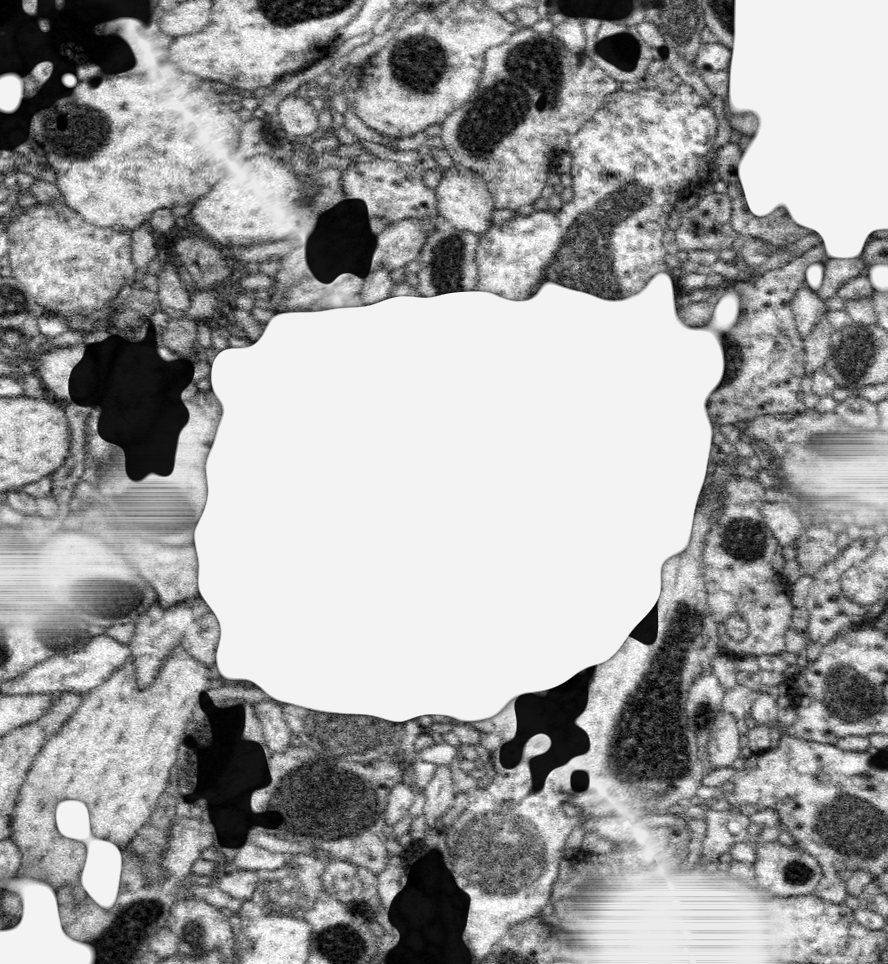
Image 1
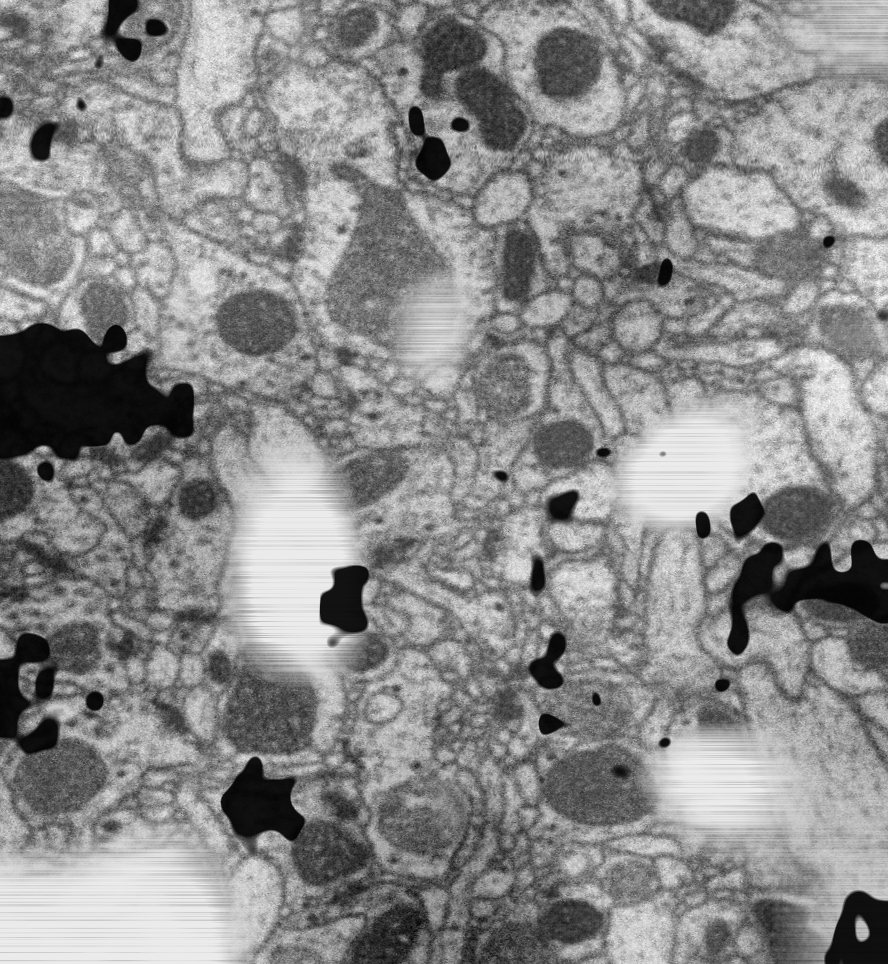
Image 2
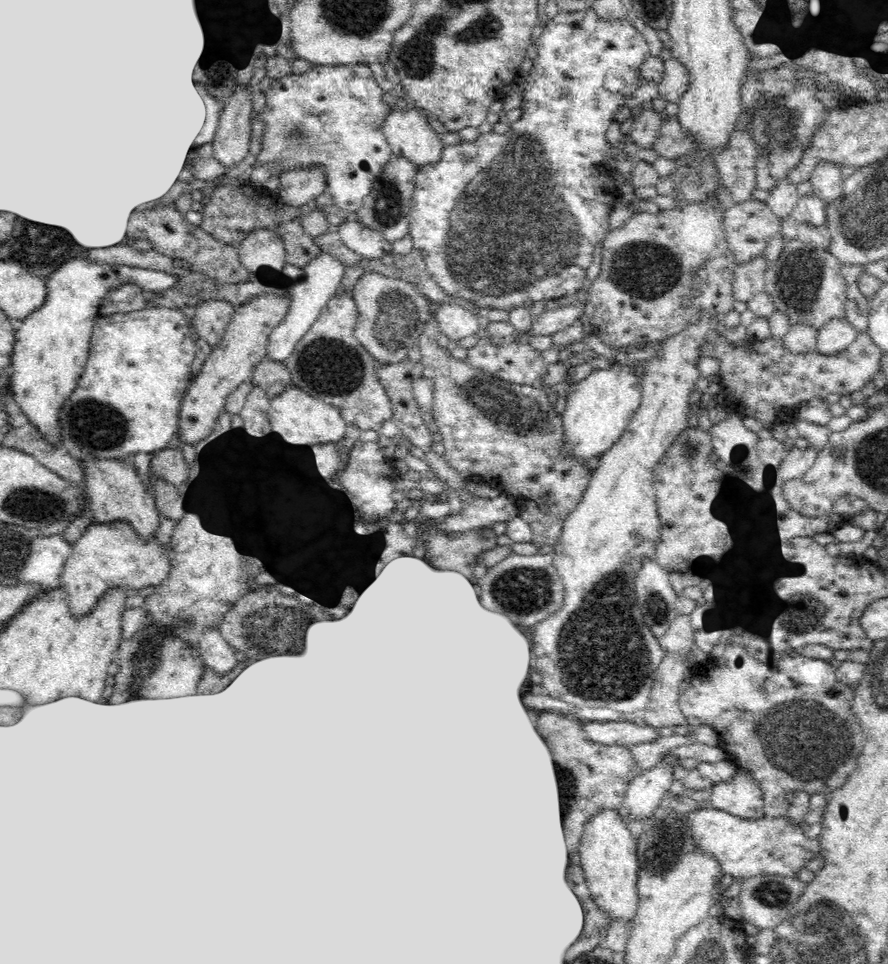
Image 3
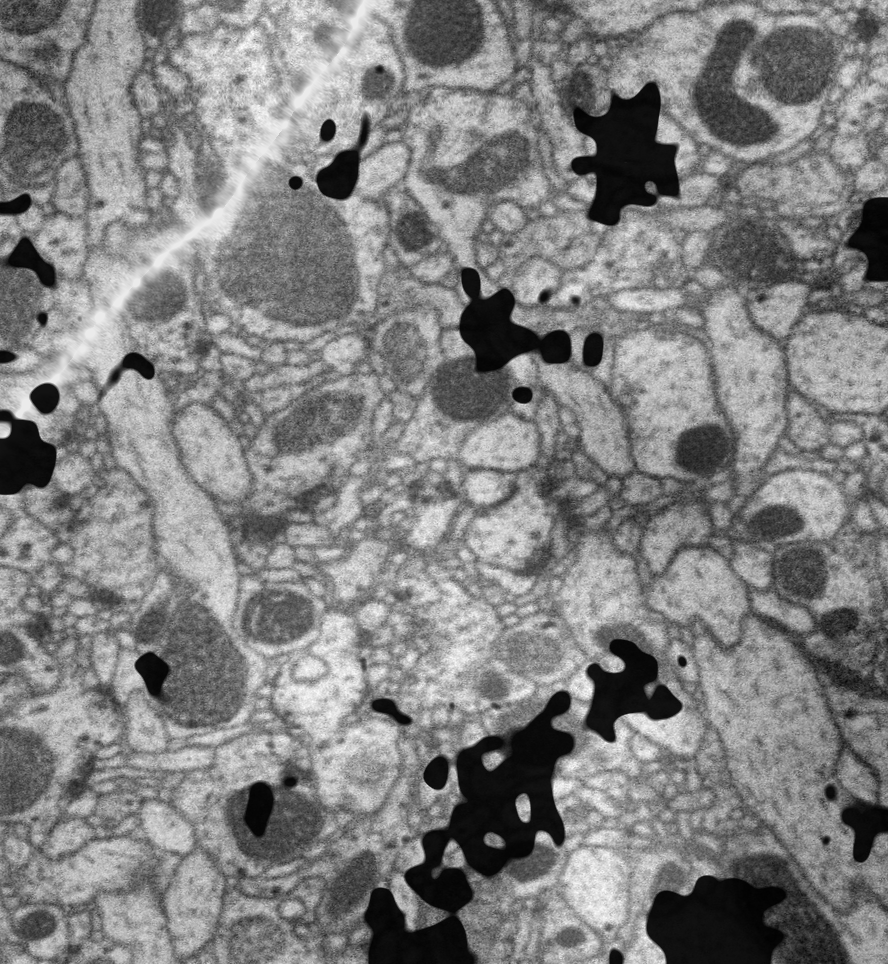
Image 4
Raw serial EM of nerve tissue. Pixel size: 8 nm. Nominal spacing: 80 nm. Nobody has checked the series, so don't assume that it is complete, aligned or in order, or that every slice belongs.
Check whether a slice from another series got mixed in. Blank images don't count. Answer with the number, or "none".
none

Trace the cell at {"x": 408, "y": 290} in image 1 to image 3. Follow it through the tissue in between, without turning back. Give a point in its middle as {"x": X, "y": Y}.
{"x": 368, "y": 243}

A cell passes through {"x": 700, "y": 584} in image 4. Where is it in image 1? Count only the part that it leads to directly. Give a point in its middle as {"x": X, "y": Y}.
{"x": 203, "y": 626}

